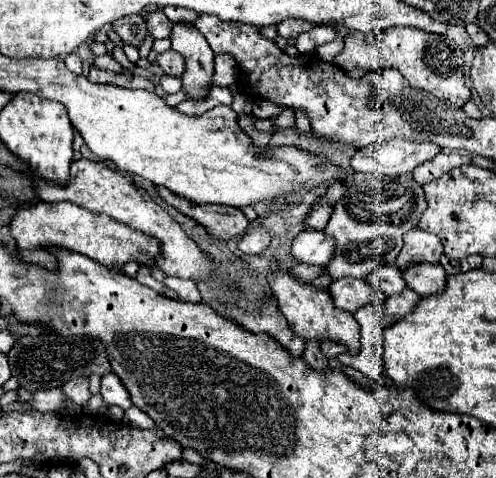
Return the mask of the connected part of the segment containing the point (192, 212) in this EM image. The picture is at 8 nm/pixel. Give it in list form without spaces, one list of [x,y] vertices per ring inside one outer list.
[[[158,189],[158,193],[168,205],[196,219],[208,229],[210,235],[218,239],[232,239],[246,233],[248,219],[240,209],[224,205],[192,205],[192,201],[184,201],[184,197],[176,197],[176,193],[168,193],[168,189]]]

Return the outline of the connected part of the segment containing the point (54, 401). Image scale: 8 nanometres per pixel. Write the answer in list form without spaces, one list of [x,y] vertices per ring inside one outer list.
[[[52,389],[52,391],[34,393],[28,405],[36,411],[58,411],[64,405],[64,401],[66,401],[64,393],[60,389]]]

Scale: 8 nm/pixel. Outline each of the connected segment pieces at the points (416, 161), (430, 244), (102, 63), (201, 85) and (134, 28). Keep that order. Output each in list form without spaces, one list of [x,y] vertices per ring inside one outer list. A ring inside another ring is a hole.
[[[392,139],[386,143],[372,143],[364,149],[356,149],[352,155],[352,169],[356,173],[370,175],[404,175],[412,173],[418,165],[432,161],[440,153],[438,145],[412,143],[406,139]]]
[[[412,229],[404,235],[404,247],[396,259],[396,267],[406,271],[406,267],[416,263],[438,263],[442,257],[442,241],[422,229]]]
[[[100,55],[94,59],[94,67],[102,69],[102,71],[120,71],[120,63],[114,61],[110,55]]]
[[[174,25],[172,49],[186,61],[182,75],[182,89],[194,101],[204,101],[210,93],[214,75],[214,51],[208,41],[192,25]]]
[[[128,15],[128,17],[122,17],[120,21],[114,21],[112,27],[114,27],[114,31],[122,37],[124,43],[136,45],[136,47],[144,41],[144,37],[146,37],[148,33],[142,15]]]

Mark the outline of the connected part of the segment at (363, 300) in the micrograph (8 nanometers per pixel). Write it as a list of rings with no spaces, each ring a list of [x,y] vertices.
[[[354,277],[336,279],[328,289],[332,293],[334,305],[348,313],[356,313],[360,307],[366,305],[376,305],[376,309],[380,309],[380,305],[384,303],[384,295],[370,289],[368,281],[364,279],[354,279]]]

